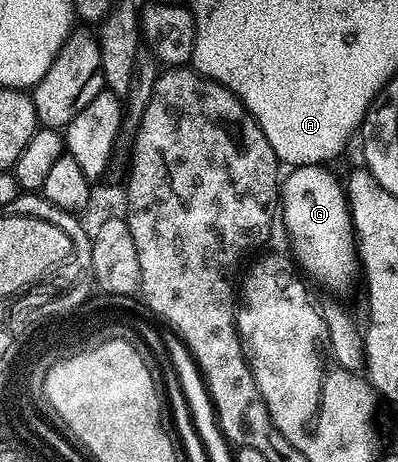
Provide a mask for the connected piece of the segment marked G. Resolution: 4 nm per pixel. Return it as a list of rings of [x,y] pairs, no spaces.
[[[324,164],[289,169],[282,178],[278,206],[282,214],[284,210],[284,230],[292,245],[290,254],[299,269],[328,290],[344,290],[358,274],[358,243],[345,187],[328,169]]]

